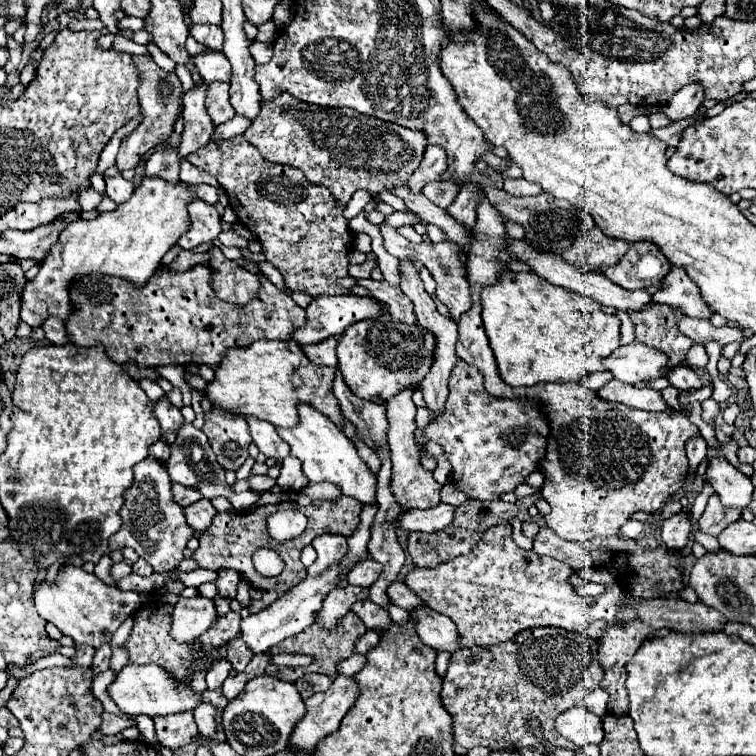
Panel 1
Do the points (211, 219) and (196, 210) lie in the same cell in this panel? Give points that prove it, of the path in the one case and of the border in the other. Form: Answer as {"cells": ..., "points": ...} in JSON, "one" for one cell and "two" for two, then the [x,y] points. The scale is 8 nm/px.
{"cells":"one","points":[[210,220]]}

